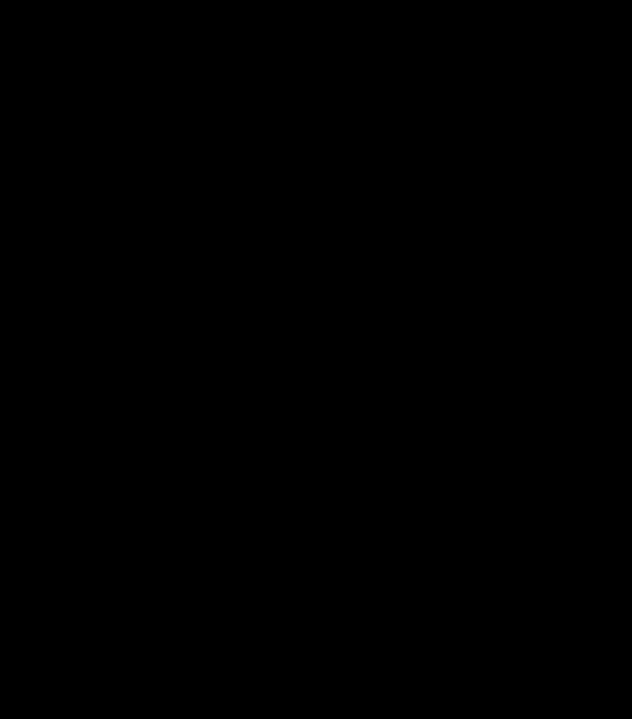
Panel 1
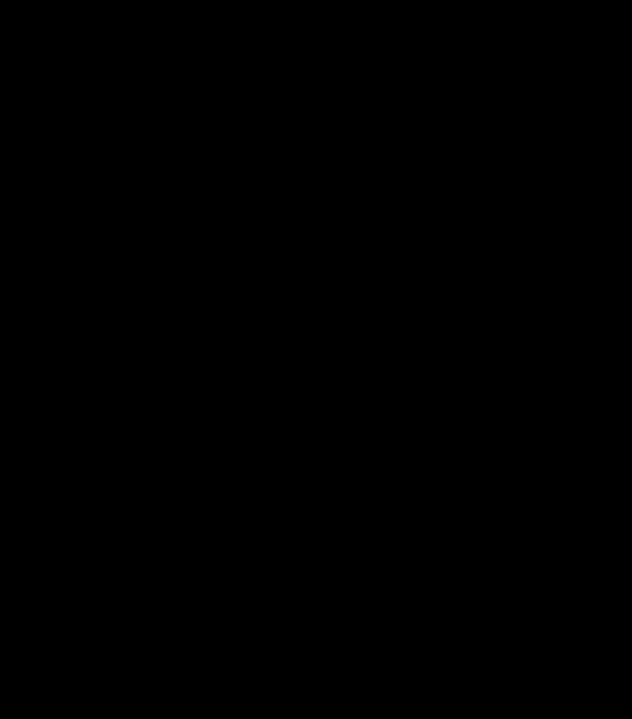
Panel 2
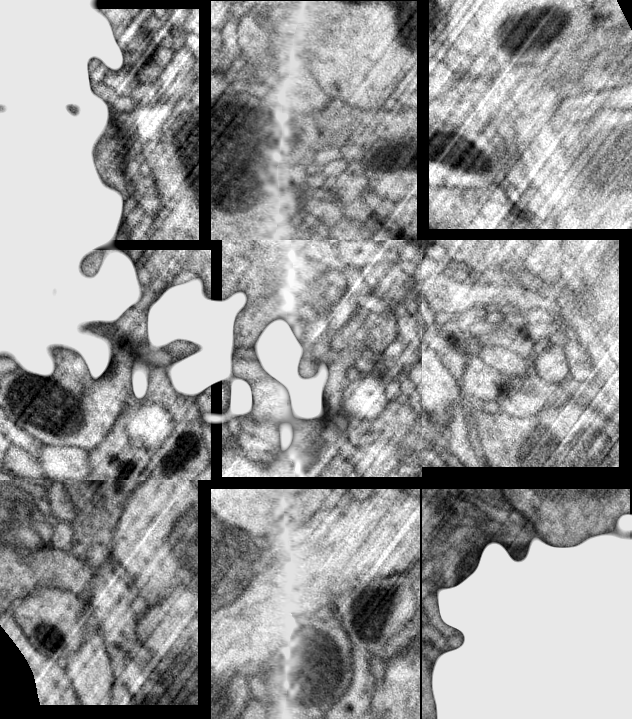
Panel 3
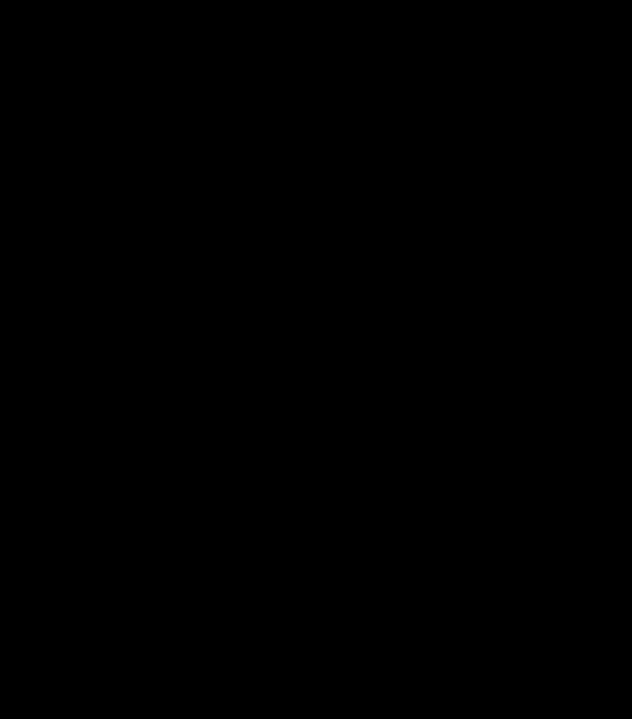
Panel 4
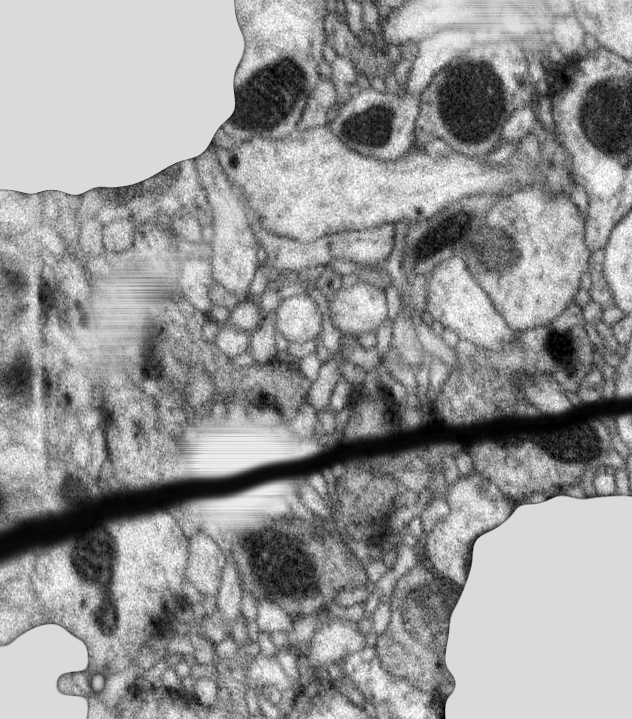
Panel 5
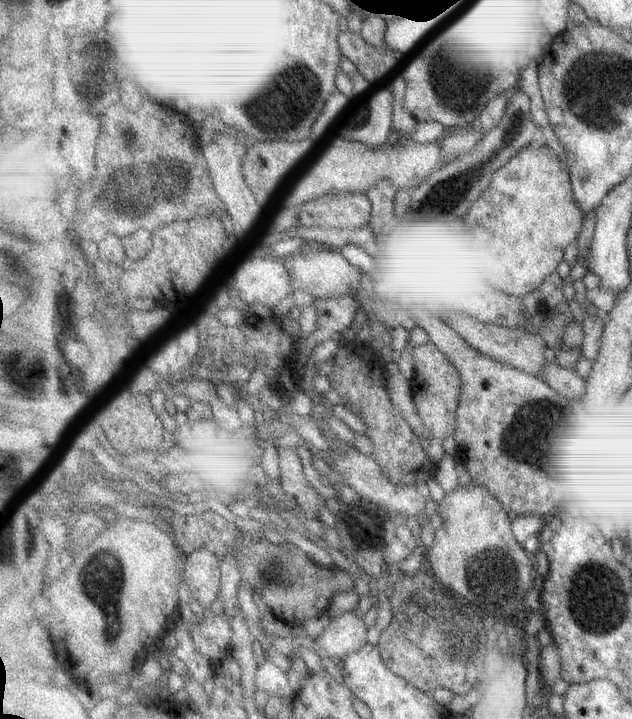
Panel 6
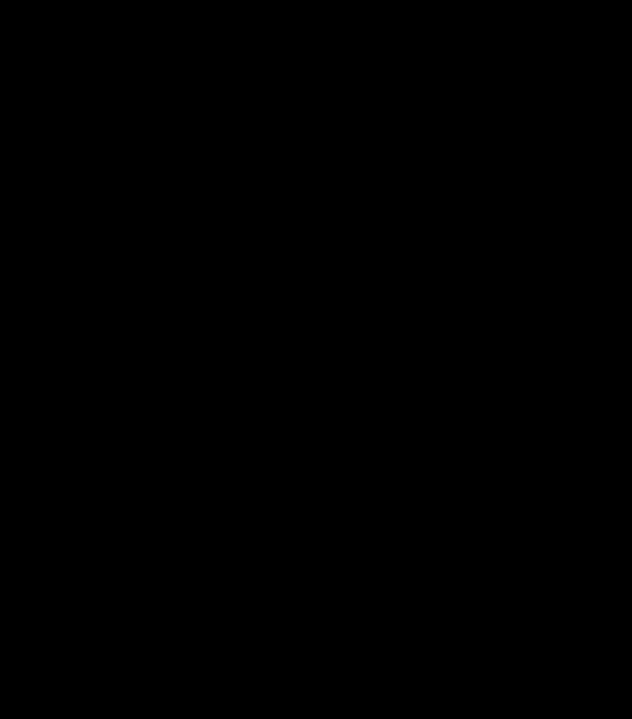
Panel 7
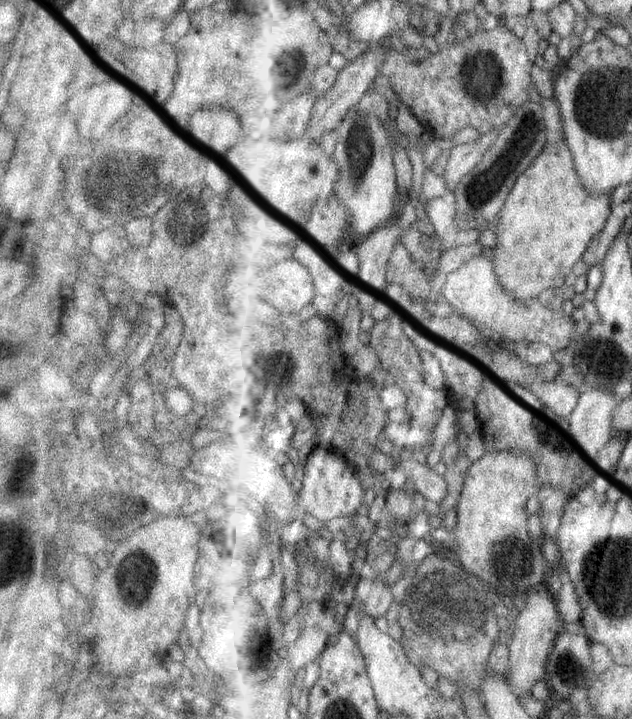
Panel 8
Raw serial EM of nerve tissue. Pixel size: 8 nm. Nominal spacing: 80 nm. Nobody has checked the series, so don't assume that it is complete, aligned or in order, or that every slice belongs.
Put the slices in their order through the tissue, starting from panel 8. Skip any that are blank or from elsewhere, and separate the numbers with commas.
8, 6, 5, 3

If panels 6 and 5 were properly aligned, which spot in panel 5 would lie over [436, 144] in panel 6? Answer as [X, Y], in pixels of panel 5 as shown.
[453, 168]

